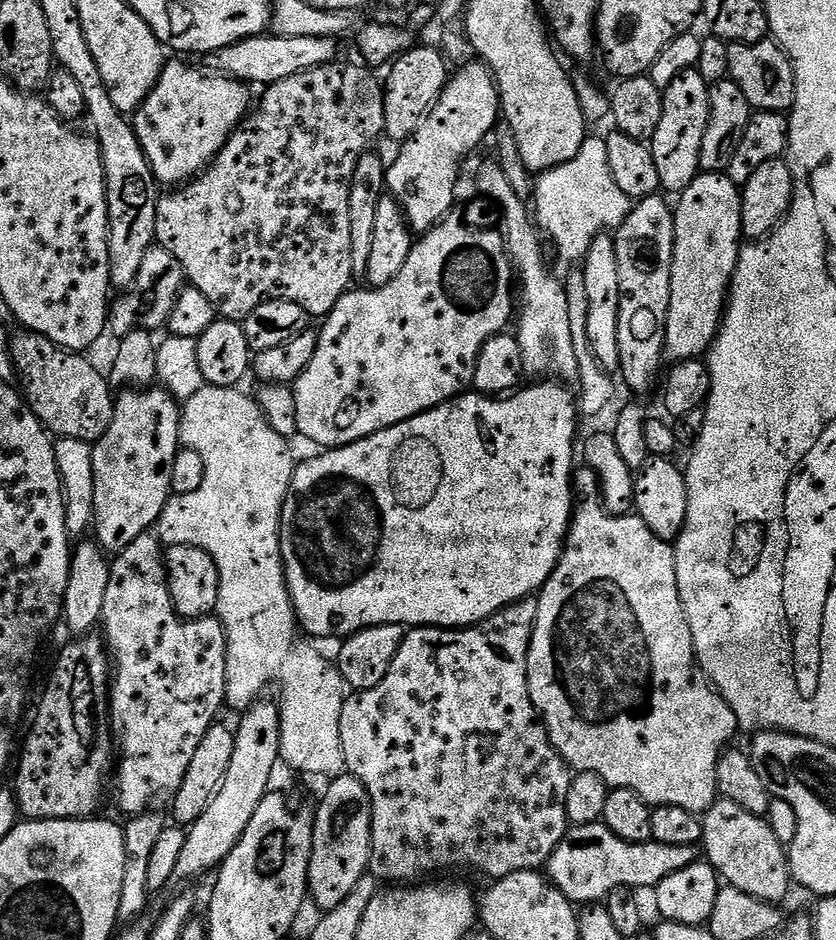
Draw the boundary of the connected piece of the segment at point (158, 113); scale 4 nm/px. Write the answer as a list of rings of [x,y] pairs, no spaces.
[[[165,63],[154,90],[134,114],[138,142],[156,175],[157,185],[183,186],[195,180],[250,111],[253,100],[249,85],[201,68]]]

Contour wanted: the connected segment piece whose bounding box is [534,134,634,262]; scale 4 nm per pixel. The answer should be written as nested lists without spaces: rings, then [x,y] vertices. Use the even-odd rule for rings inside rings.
[[[589,135],[582,150],[578,150],[570,162],[562,162],[562,166],[539,173],[537,180],[540,181],[536,184],[535,223],[547,239],[548,236],[552,239],[557,254],[564,260],[583,261],[594,237],[632,213],[634,201],[622,194],[618,182],[614,182],[614,174],[610,174],[610,158],[606,158],[603,135]]]

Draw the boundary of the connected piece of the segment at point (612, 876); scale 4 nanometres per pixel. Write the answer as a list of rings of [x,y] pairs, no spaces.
[[[597,822],[569,827],[568,832],[562,838],[562,842],[548,860],[546,875],[551,880],[552,885],[558,890],[562,890],[562,894],[566,894],[566,898],[573,904],[587,906],[607,901],[608,895],[619,888],[655,889],[656,885],[662,882],[662,878],[670,878],[670,874],[674,874],[674,870],[682,870],[686,866],[697,863],[697,860],[698,852],[696,848],[690,846],[662,846],[655,842],[631,844],[622,838],[618,838],[618,834],[611,832],[603,822]]]

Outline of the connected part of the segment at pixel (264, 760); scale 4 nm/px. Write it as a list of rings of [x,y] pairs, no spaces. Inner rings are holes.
[[[261,698],[250,708],[243,709],[240,725],[235,725],[234,755],[230,757],[230,770],[226,770],[226,782],[222,782],[222,790],[206,806],[202,818],[194,822],[188,829],[186,846],[182,846],[182,854],[178,858],[178,866],[174,866],[173,881],[196,880],[208,871],[219,869],[224,859],[238,846],[246,826],[250,826],[250,818],[254,818],[254,810],[258,810],[258,802],[273,787],[272,771],[280,758],[280,705]]]

